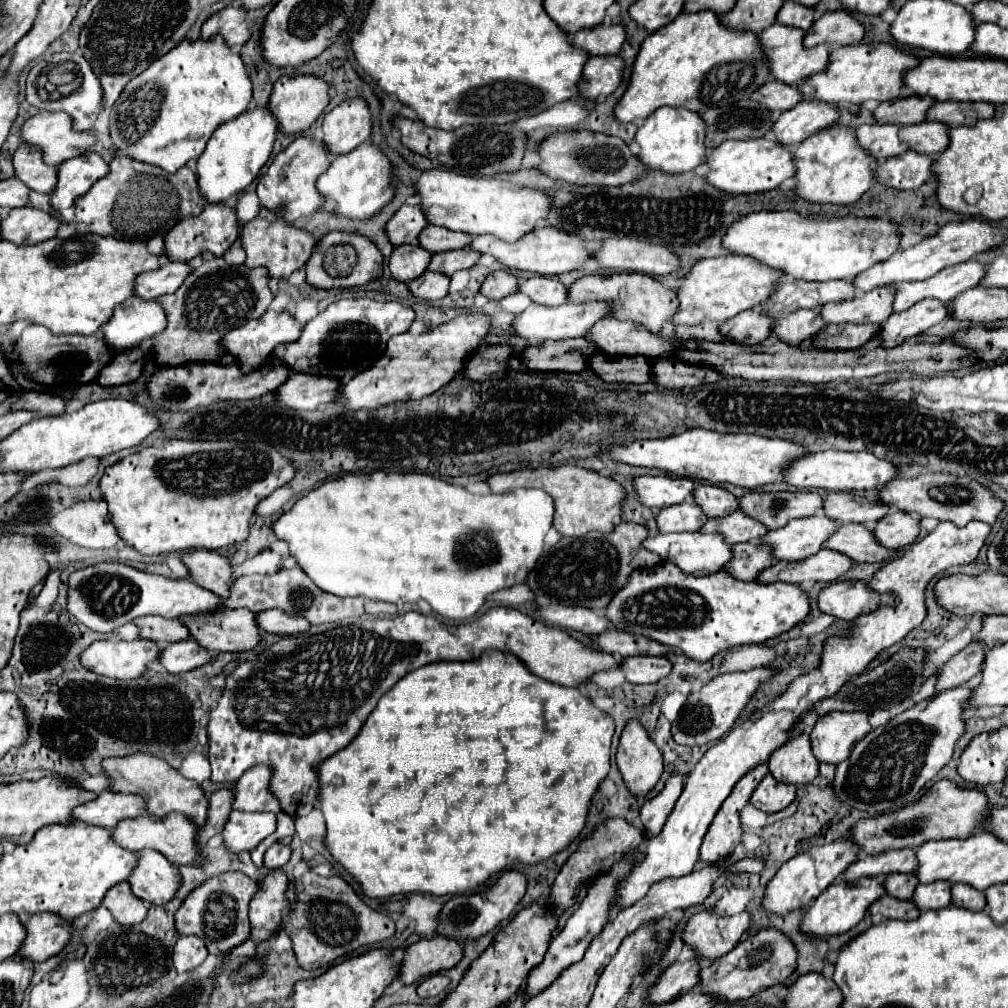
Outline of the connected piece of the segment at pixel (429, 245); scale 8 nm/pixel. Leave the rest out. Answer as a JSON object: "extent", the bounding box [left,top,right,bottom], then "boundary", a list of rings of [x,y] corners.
{"extent":[419,225,473,253],"boundary":[[[427,225],[419,235],[421,247],[431,251],[431,253],[441,253],[441,251],[467,247],[471,243],[471,239],[473,239],[471,235],[457,233],[457,231],[445,229],[445,227],[437,227],[437,225]]]}

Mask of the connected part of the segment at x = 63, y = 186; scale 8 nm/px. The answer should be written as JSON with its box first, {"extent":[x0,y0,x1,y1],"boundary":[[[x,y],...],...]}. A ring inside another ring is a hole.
{"extent":[51,153,109,211],"boundary":[[[83,153],[75,159],[67,159],[59,167],[59,181],[51,193],[51,203],[57,211],[65,211],[79,197],[83,197],[93,183],[109,173],[109,165],[97,153]]]}

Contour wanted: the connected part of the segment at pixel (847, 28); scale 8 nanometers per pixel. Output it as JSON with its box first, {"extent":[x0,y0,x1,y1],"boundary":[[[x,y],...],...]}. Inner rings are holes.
{"extent":[805,11,865,47],"boundary":[[[829,11],[821,19],[813,23],[813,27],[805,35],[805,47],[813,47],[819,43],[829,43],[833,47],[839,45],[857,45],[865,35],[863,23],[859,23],[849,11]]]}

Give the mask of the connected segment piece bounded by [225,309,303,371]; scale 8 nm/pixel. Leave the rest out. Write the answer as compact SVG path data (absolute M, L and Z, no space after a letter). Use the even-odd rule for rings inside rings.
M269 309L259 319L253 319L249 323L245 323L243 327L237 327L237 329L229 331L225 335L225 347L241 363L243 371L253 371L257 367L261 367L261 363L267 361L273 355L277 345L297 341L301 331L303 331L303 325L295 317L291 317L287 311L271 311Z

